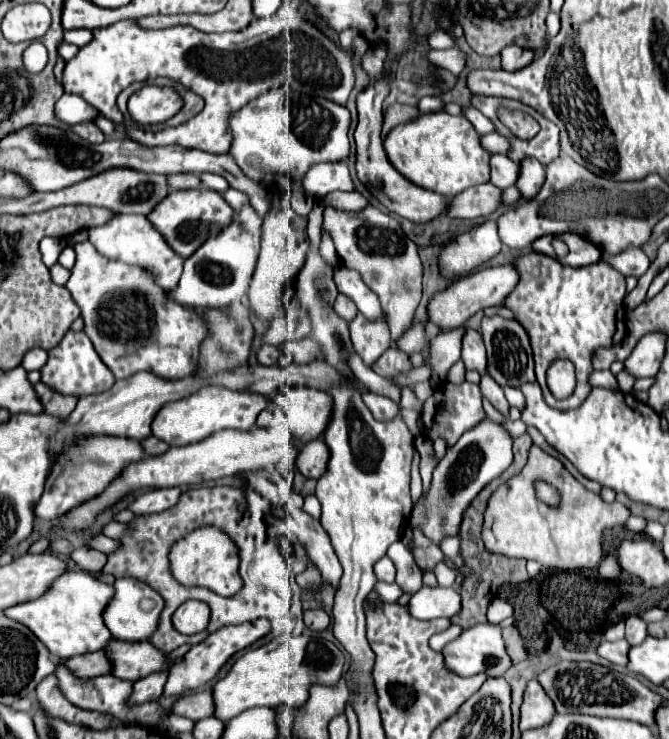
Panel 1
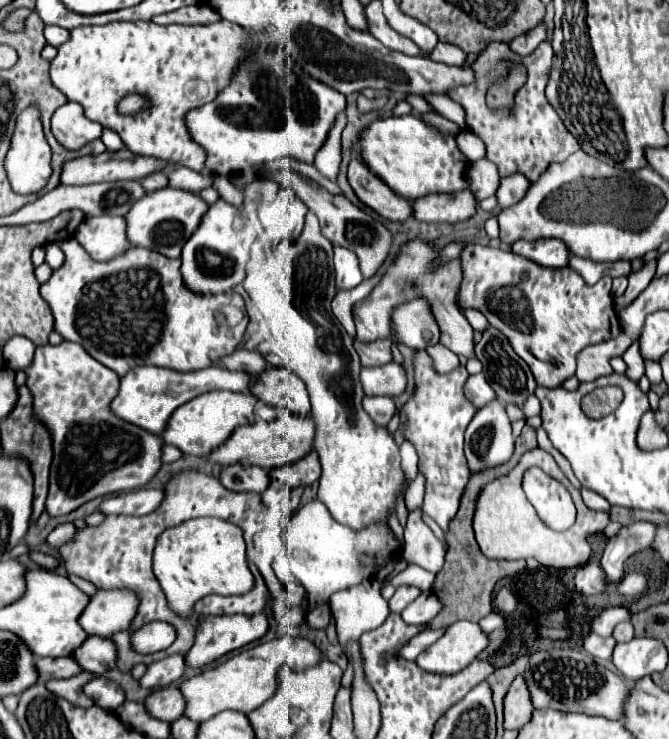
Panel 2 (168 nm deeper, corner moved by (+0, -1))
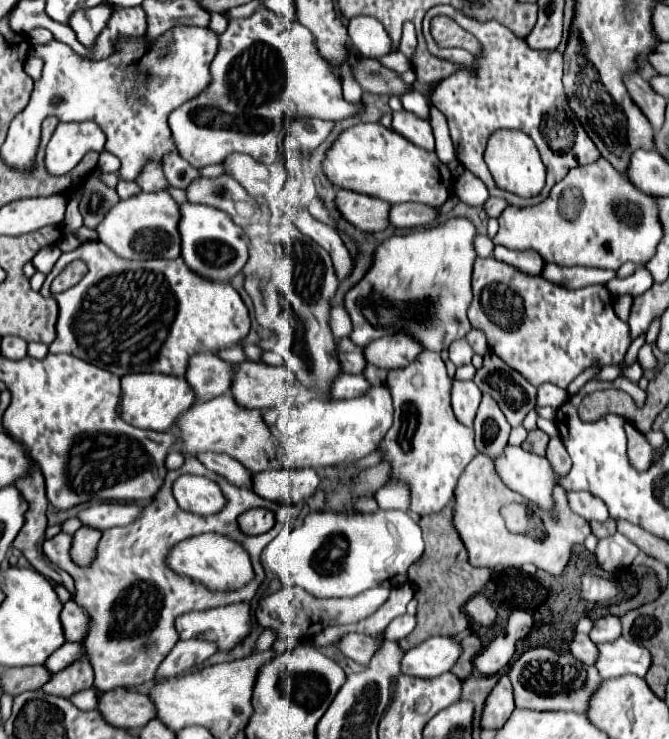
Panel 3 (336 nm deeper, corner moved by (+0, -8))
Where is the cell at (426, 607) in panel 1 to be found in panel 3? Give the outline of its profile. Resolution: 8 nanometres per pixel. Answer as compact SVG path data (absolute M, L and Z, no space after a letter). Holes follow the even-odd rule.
M400 615L400 617L396 617L396 619L392 619L388 623L388 627L384 629L384 639L386 641L400 641L414 627L416 627L416 617L412 617L412 615Z

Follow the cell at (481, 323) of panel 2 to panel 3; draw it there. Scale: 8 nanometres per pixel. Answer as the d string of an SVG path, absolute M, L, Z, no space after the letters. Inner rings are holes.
M472 329L468 335L466 335L466 341L470 343L470 347L474 349L474 353L478 355L484 355L488 351L488 345L486 345L486 337L482 331L478 329Z

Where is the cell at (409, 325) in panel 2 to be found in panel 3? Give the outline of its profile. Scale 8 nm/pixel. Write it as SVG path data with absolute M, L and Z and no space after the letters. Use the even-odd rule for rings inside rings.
M392 335L392 337L376 339L368 347L364 347L364 359L370 365L390 371L390 369L406 367L418 357L420 351L422 345L418 341L412 341L412 337Z

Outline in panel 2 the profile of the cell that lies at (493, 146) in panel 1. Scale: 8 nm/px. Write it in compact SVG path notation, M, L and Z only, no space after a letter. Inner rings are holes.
M460 132L458 134L458 144L460 144L460 150L462 154L470 160L470 162L476 162L480 158L486 156L486 146L484 142L474 134L474 132Z

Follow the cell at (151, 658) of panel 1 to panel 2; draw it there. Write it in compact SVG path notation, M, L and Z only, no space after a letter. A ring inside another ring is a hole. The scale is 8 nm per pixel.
M90 636L80 650L76 650L74 658L80 662L82 670L90 674L104 674L108 670L116 668L116 644L110 638L100 638L100 636Z

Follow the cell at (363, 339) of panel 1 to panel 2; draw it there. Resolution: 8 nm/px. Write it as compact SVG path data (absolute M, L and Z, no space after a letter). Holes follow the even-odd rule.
M410 242L402 248L398 258L388 268L384 280L372 290L372 294L360 302L354 304L354 322L356 322L356 338L360 342L374 342L374 340L386 340L390 338L392 330L392 310L406 300L412 300L416 296L426 296L432 302L434 318L438 320L438 326L442 330L440 342L450 348L454 354L464 358L474 358L474 330L462 310L458 310L454 298L462 282L462 270L460 260L452 260L450 264L438 268L436 272L430 272L430 266L438 258L438 252L426 244L426 242Z

